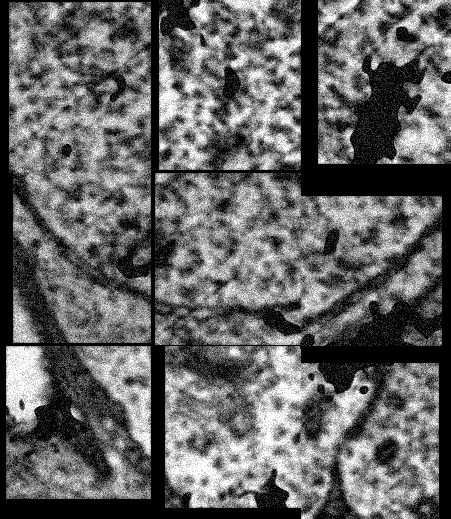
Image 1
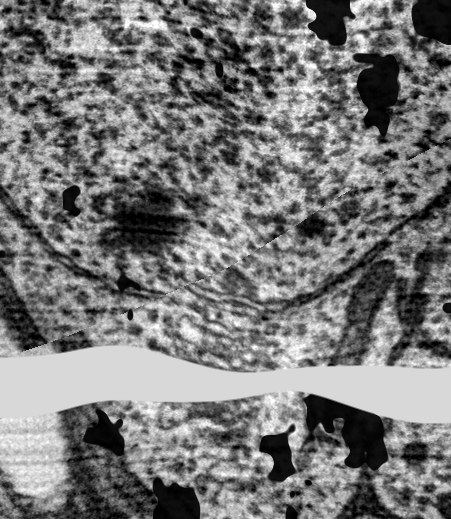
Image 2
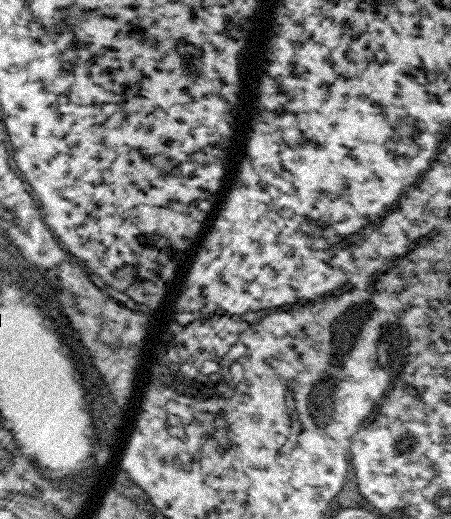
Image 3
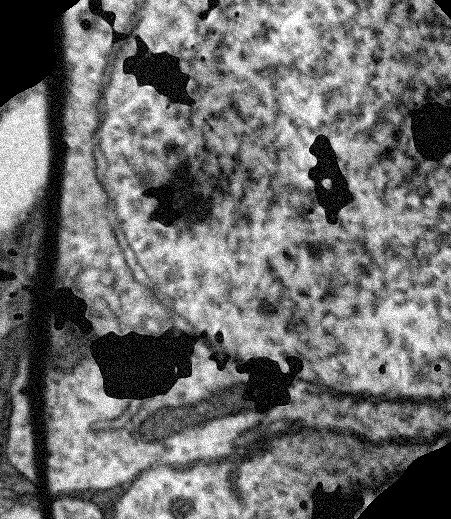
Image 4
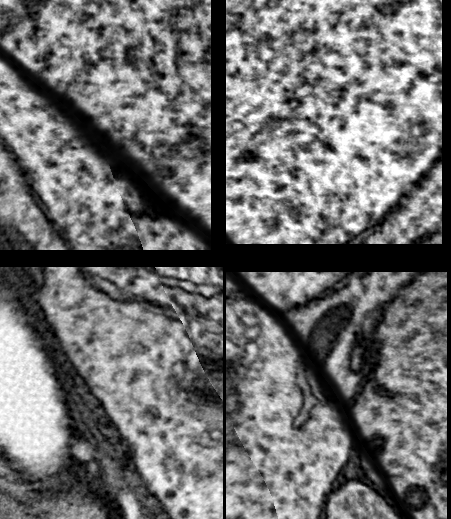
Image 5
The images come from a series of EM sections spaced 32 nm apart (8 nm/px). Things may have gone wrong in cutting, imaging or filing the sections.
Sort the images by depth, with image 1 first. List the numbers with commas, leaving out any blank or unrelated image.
1, 3, 5, 4, 2

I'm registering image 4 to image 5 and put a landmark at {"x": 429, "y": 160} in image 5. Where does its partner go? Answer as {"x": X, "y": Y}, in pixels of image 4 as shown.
{"x": 427, "y": 392}

